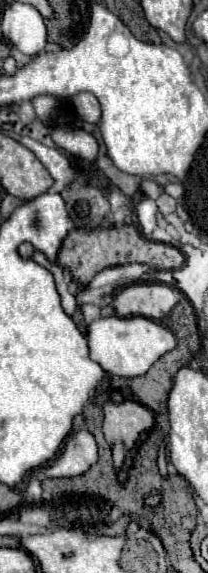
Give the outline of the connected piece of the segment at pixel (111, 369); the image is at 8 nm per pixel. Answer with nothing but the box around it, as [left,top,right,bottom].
[87,316,175,378]

